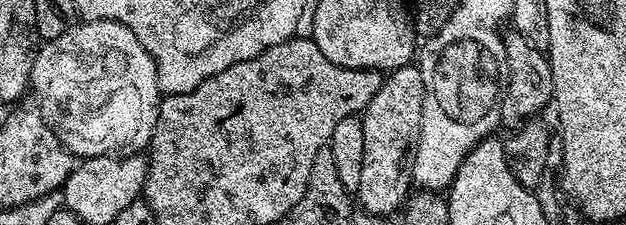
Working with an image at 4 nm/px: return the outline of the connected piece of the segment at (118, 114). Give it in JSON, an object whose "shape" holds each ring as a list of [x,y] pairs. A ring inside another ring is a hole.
{"shape":[[[107,19],[75,22],[74,26],[60,33],[60,37],[45,40],[34,57],[29,90],[32,95],[34,91],[36,110],[54,130],[58,142],[79,160],[145,152],[156,129],[158,105],[164,98],[158,88],[158,70],[148,49],[140,45],[132,29]]]}

